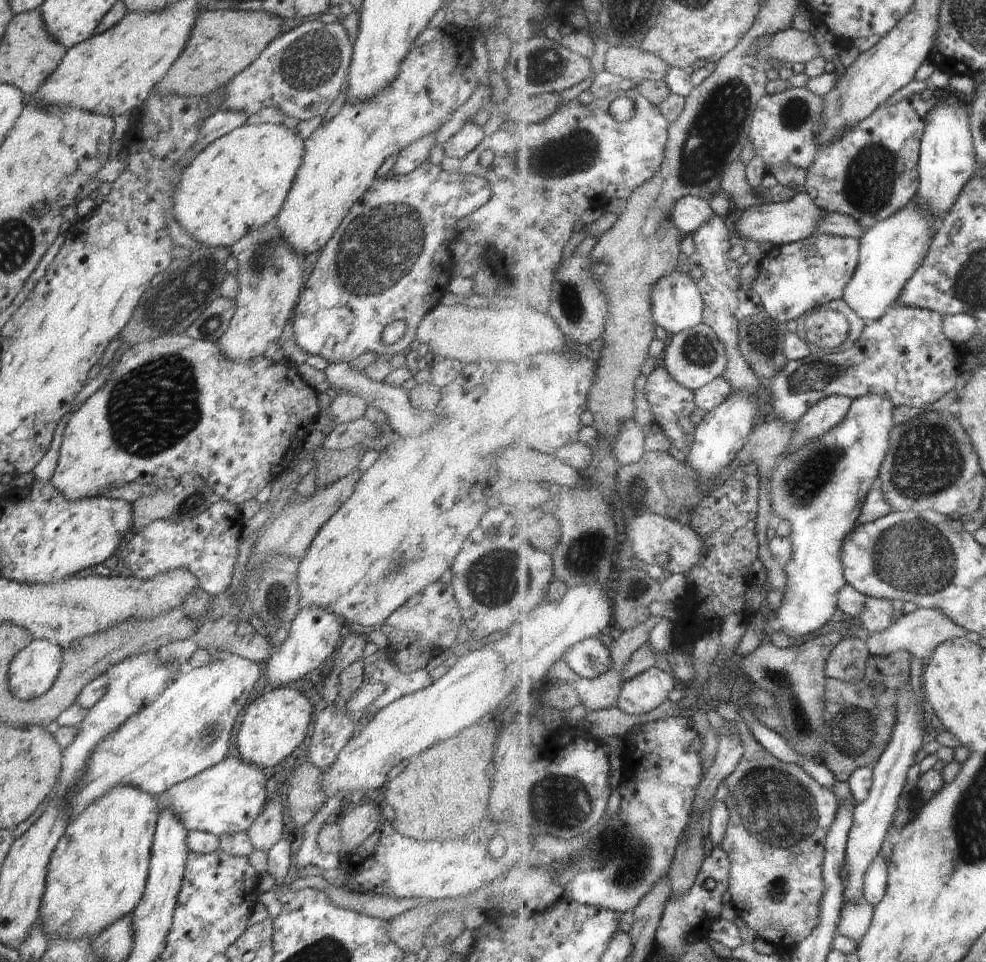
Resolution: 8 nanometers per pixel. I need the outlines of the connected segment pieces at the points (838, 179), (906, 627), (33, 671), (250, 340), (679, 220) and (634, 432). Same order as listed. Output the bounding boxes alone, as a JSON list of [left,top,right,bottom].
[[806,94,940,229],[867,607,970,660],[9,639,63,701],[217,220,306,361],[673,195,716,235],[613,421,646,465]]

